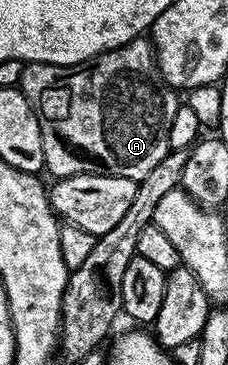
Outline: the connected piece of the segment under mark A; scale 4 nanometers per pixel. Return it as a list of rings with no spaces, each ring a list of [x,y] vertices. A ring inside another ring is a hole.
[[[138,37],[110,51],[70,67],[50,63],[26,63],[21,91],[37,115],[43,137],[44,170],[57,179],[72,175],[118,175],[141,180],[169,152],[171,121],[179,106],[178,92],[166,83],[157,64],[157,52],[148,38]]]

